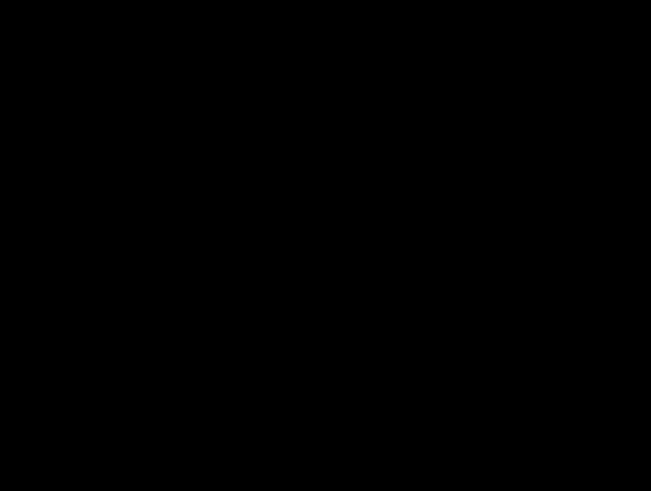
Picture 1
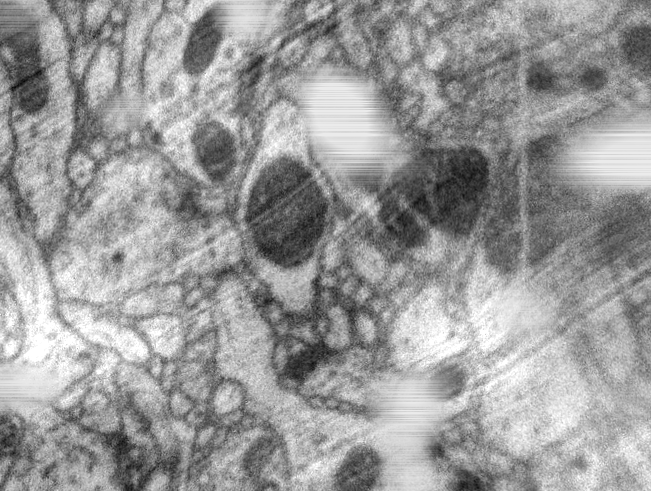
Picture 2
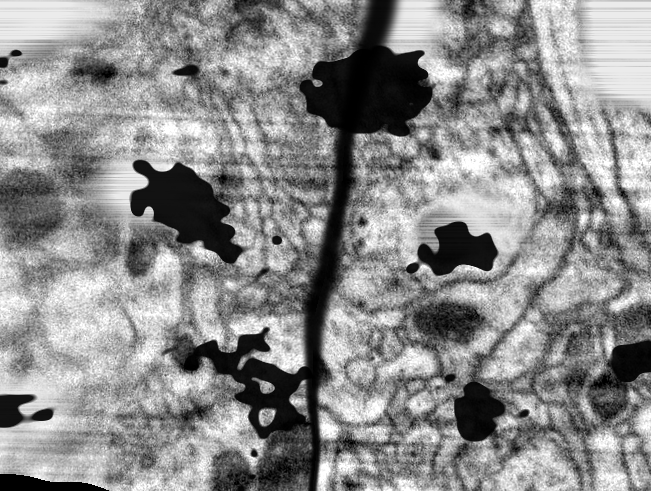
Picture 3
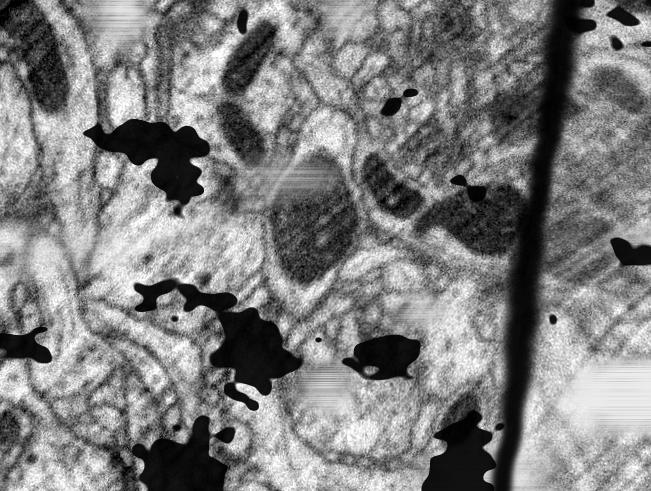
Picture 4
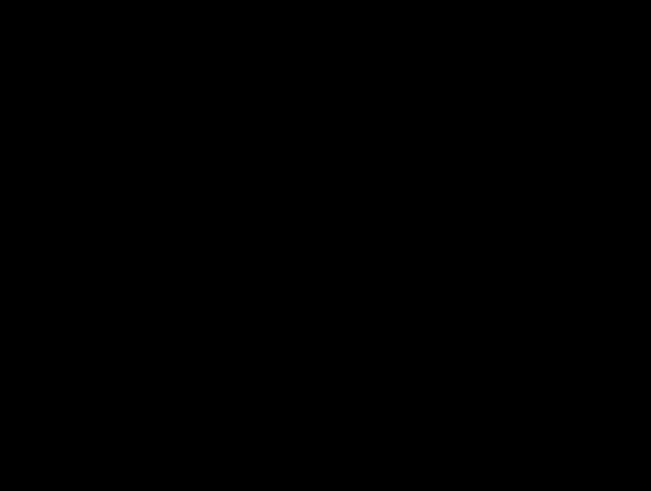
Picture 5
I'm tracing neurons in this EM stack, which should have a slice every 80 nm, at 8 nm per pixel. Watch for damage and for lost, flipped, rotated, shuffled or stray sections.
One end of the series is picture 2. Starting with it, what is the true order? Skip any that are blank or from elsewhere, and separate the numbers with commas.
2, 4, 3

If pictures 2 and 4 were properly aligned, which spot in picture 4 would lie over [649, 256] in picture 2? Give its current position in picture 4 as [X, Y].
[614, 275]

